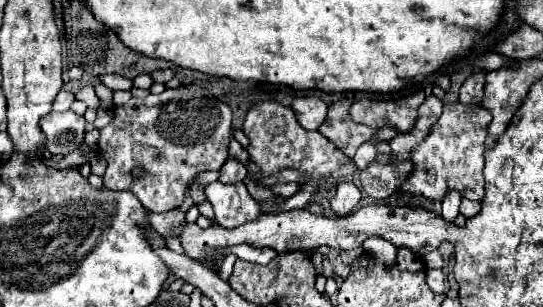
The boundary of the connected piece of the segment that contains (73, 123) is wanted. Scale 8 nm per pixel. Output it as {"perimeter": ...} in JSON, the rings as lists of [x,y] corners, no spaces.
{"perimeter":[[[49,112],[41,118],[41,130],[47,138],[47,150],[51,154],[71,154],[83,144],[85,118],[67,112]]]}

